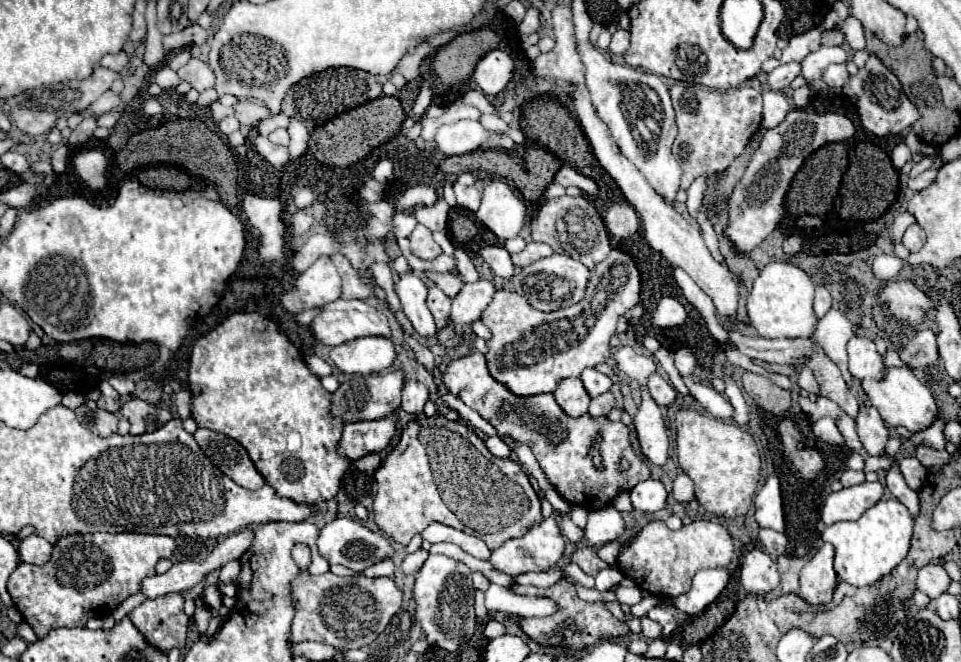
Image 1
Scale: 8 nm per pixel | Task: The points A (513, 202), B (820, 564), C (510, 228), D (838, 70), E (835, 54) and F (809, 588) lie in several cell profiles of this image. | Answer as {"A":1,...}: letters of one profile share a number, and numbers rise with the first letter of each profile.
{"A":1,"B":2,"C":1,"D":3,"E":4,"F":2}

